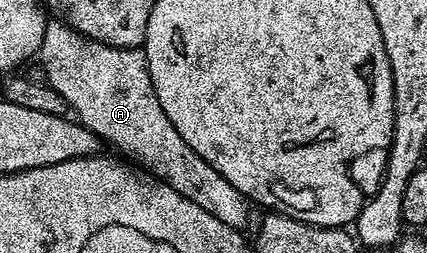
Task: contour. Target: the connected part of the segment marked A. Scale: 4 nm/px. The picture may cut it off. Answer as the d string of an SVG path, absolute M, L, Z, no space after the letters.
M48 20L44 23L39 62L48 85L62 96L65 107L73 110L71 113L79 122L97 134L101 143L117 146L133 158L133 163L141 162L136 164L174 188L174 192L186 196L186 200L194 200L198 208L210 212L222 224L230 224L230 228L239 231L245 229L250 209L248 199L178 136L178 128L170 124L170 116L158 104L143 49L93 42L67 22Z

